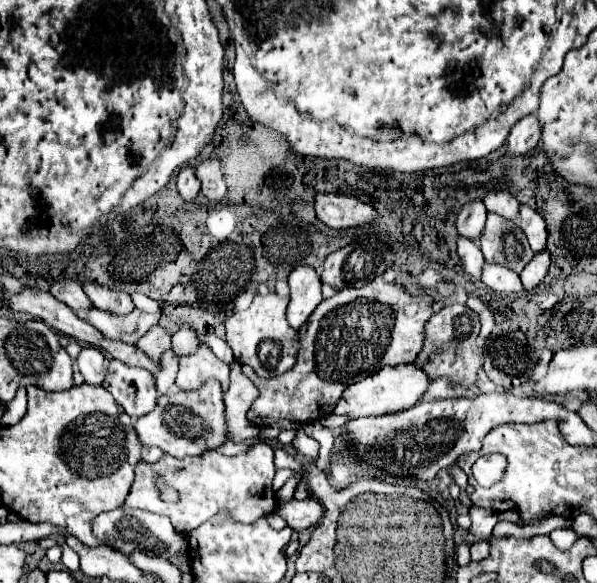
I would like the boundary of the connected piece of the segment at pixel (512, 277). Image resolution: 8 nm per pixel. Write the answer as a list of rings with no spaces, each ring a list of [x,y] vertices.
[[[485,263],[481,281],[499,295],[515,295],[515,293],[525,291],[519,275],[515,275],[513,271],[507,271],[507,267],[499,267],[499,265]]]

